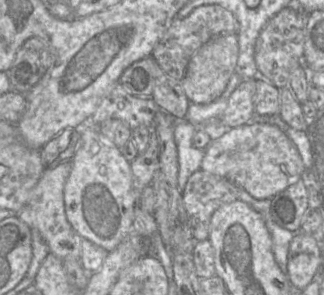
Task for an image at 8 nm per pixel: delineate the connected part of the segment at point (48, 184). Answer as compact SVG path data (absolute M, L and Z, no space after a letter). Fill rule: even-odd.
M72 160L59 165L46 168L35 187L31 190L24 206L16 216L26 223L31 229L37 229L50 253L61 260L77 258L80 260L83 237L80 236L67 220L64 203L64 187L72 168Z

